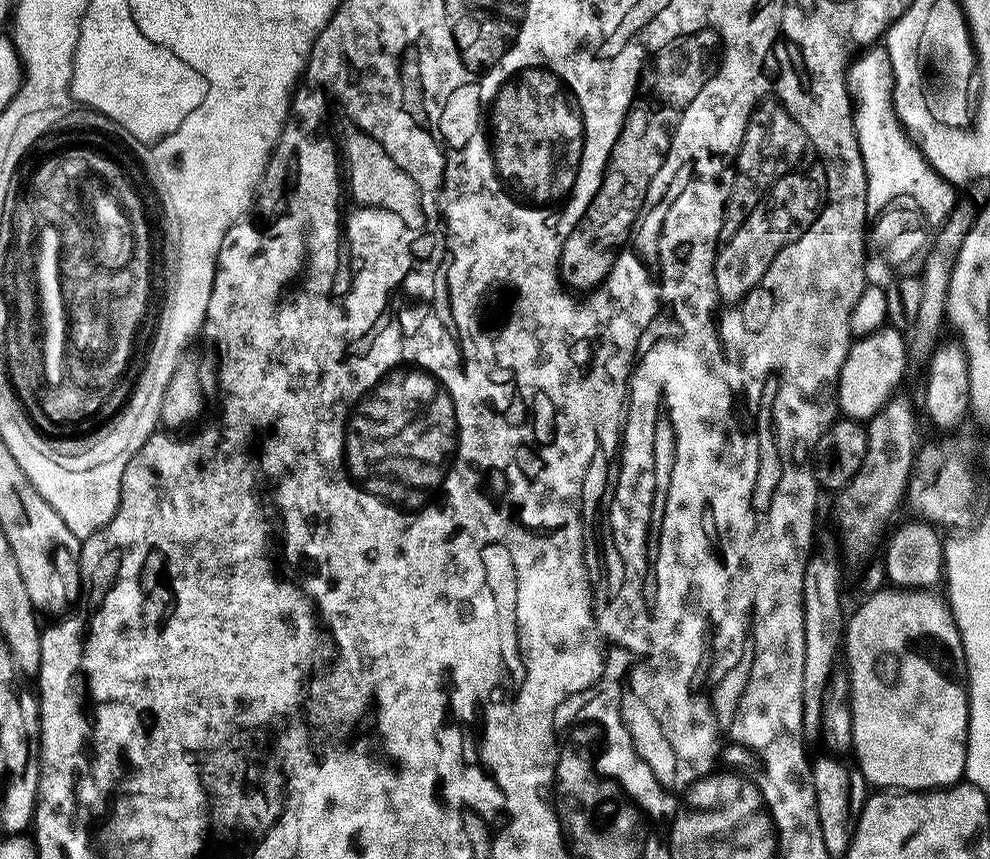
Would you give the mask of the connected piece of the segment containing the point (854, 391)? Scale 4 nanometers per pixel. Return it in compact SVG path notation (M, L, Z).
M891 326L880 328L869 336L859 337L849 347L846 362L840 368L835 399L840 400L840 408L844 411L841 413L847 419L857 422L871 420L874 413L893 395L895 388L892 387L903 378L904 371L908 368L908 352L910 356L905 333Z

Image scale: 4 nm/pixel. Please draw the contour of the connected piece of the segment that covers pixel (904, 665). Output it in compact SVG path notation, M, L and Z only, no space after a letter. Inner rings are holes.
M879 590L846 620L846 670L851 677L852 741L858 771L880 790L923 792L947 788L964 775L968 749L968 690L963 683L964 647L952 609L936 594Z

